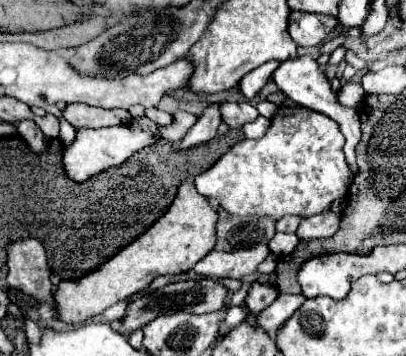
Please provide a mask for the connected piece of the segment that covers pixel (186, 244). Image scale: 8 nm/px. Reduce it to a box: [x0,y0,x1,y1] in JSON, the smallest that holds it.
[55,180,217,324]

